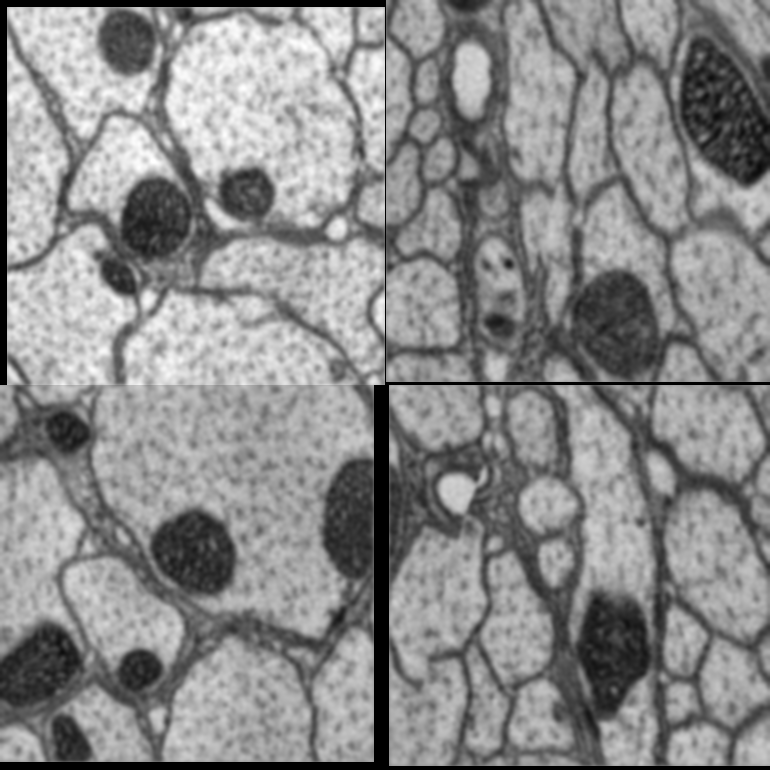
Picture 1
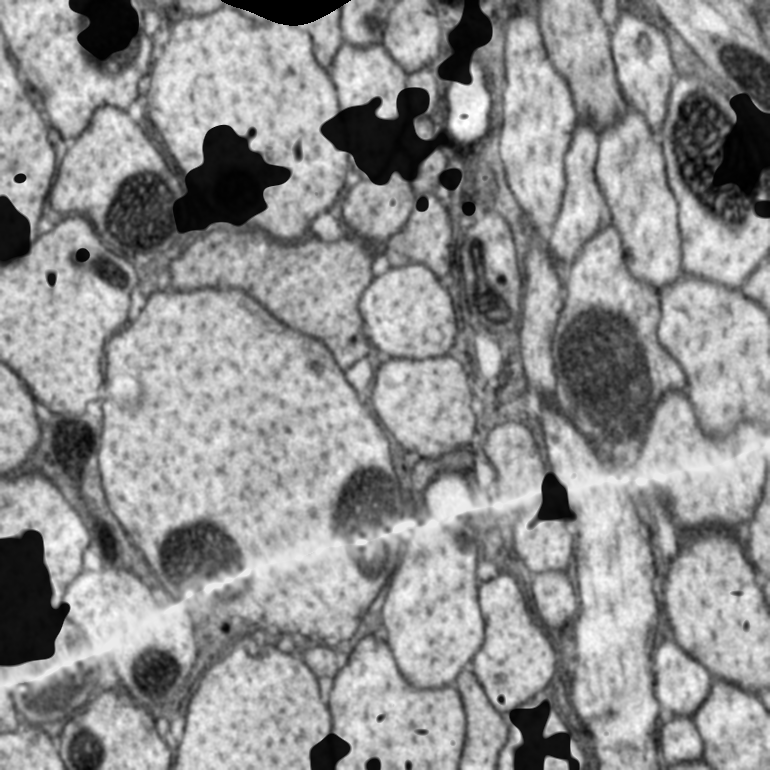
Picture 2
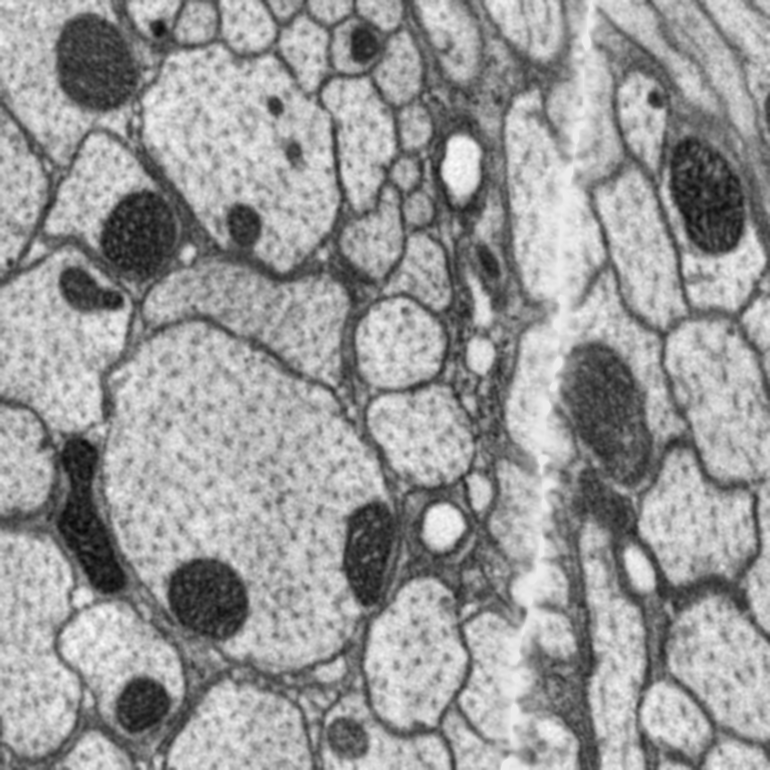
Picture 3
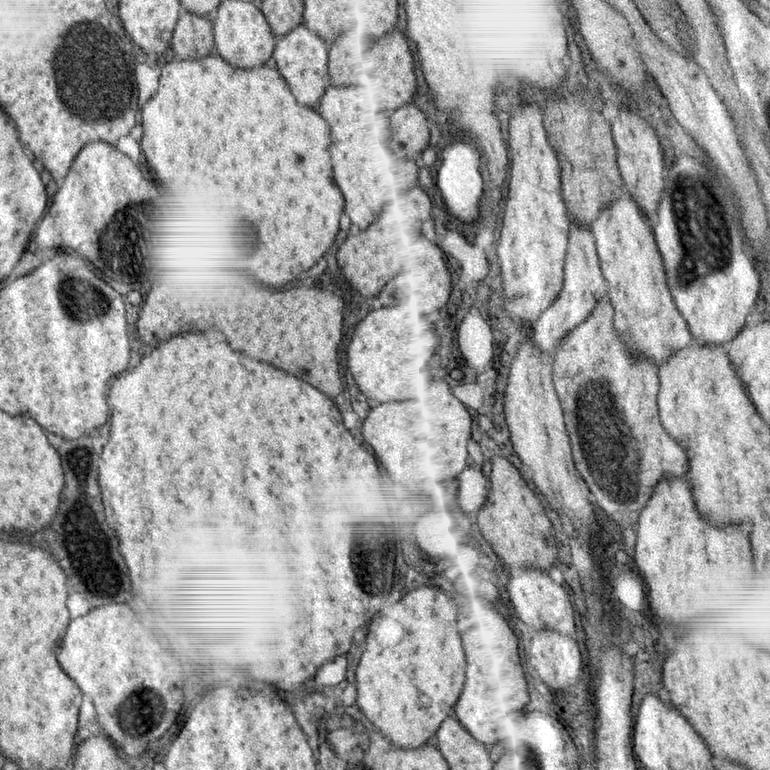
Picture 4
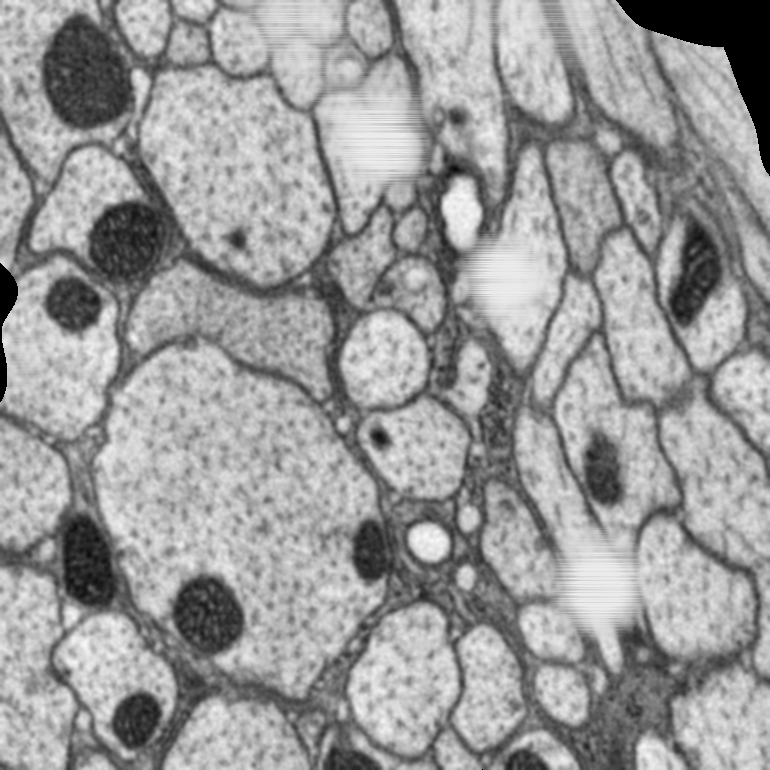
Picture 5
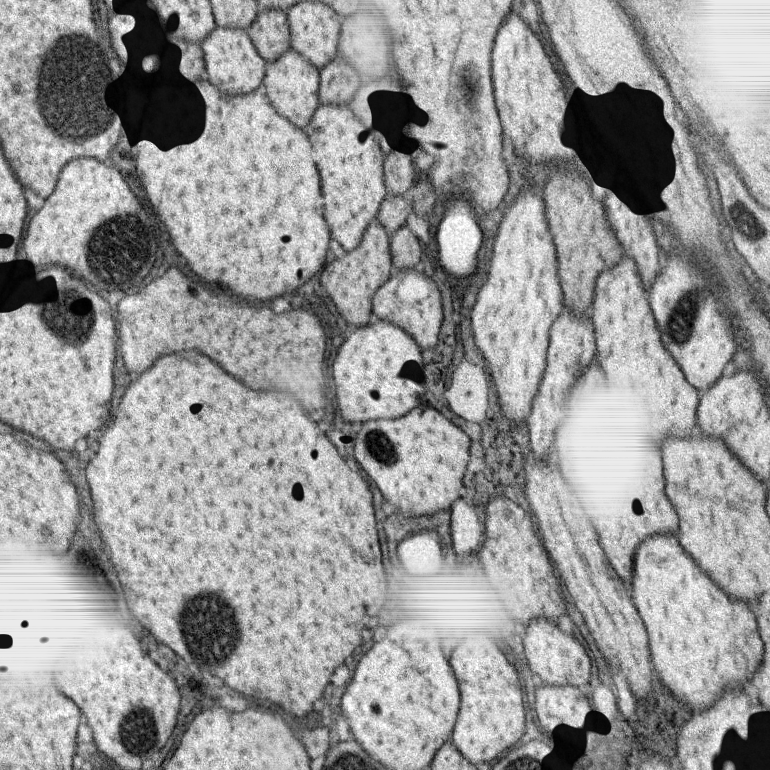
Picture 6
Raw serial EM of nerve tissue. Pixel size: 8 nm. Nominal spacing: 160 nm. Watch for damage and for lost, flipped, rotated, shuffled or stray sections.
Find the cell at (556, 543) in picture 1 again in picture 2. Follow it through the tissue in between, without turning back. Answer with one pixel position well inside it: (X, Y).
(556, 602)

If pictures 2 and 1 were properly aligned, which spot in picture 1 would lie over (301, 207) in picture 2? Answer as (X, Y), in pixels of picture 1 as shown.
(311, 224)

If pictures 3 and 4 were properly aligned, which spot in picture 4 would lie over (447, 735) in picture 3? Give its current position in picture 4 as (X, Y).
(450, 732)

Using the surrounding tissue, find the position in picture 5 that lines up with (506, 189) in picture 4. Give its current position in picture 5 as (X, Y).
(508, 195)

